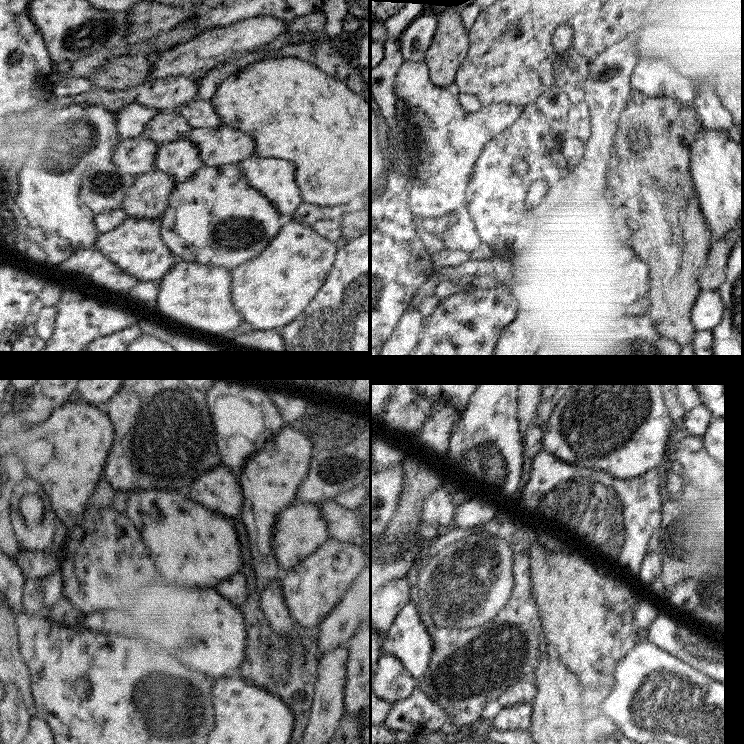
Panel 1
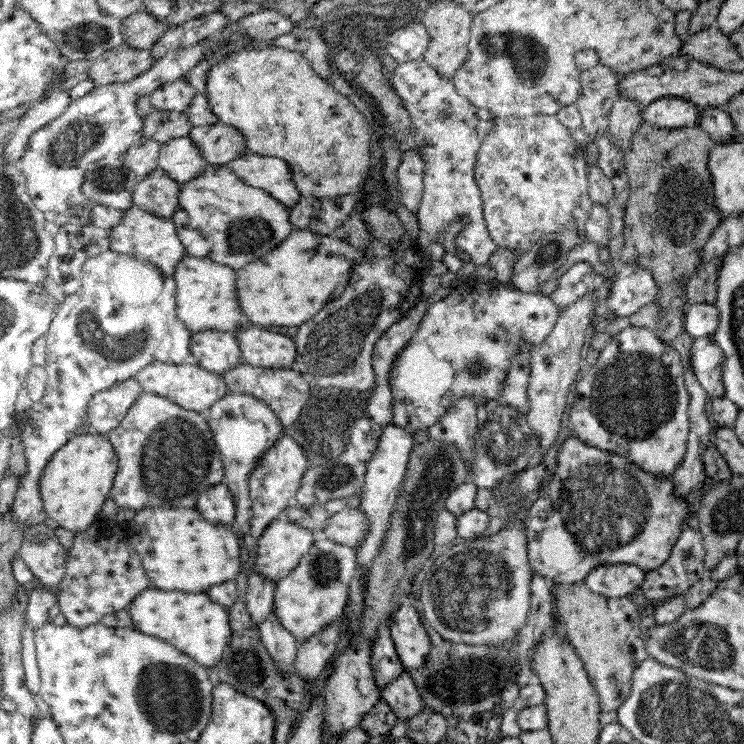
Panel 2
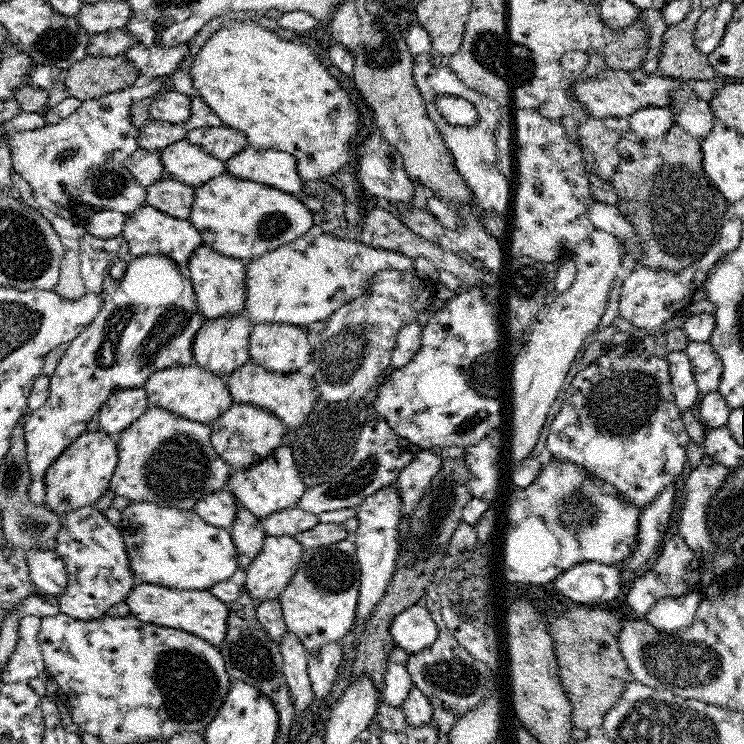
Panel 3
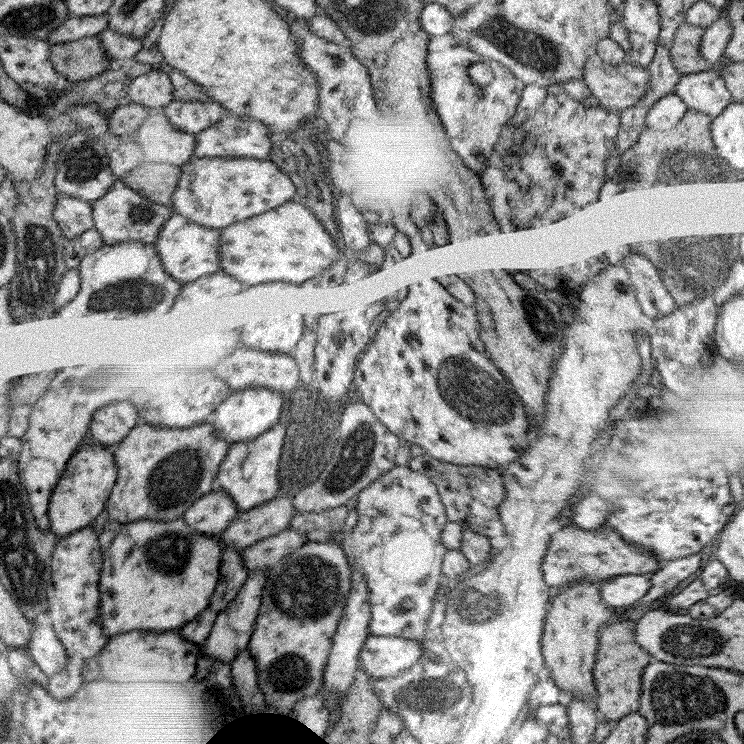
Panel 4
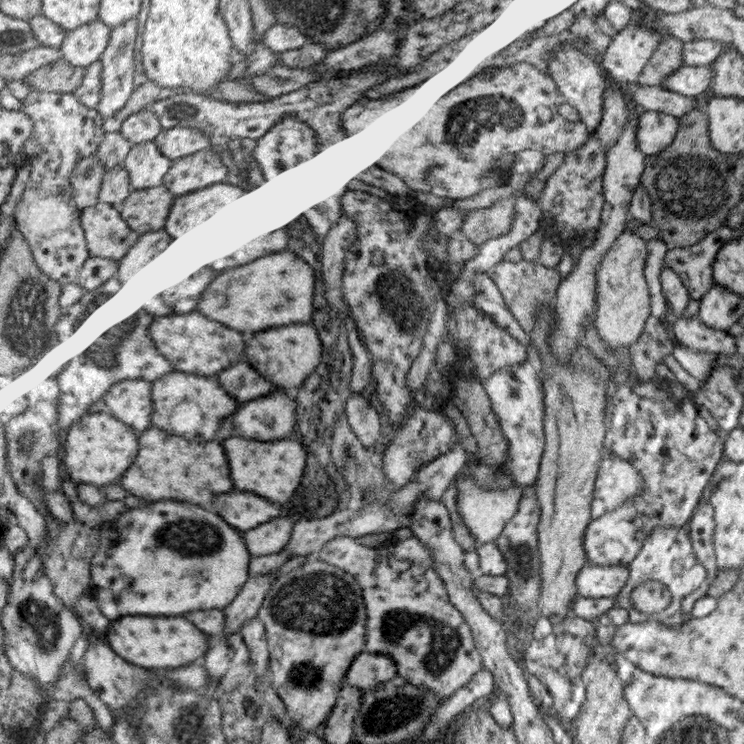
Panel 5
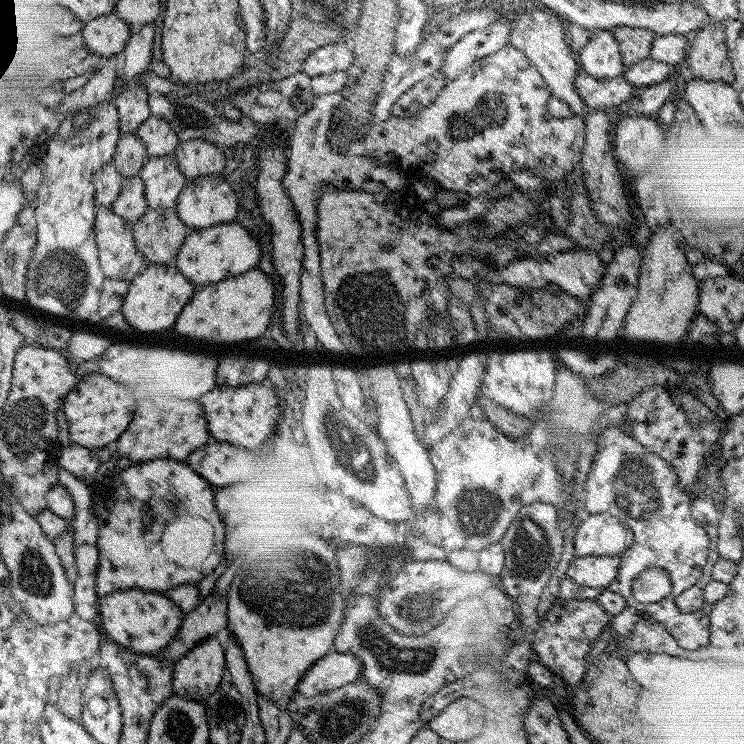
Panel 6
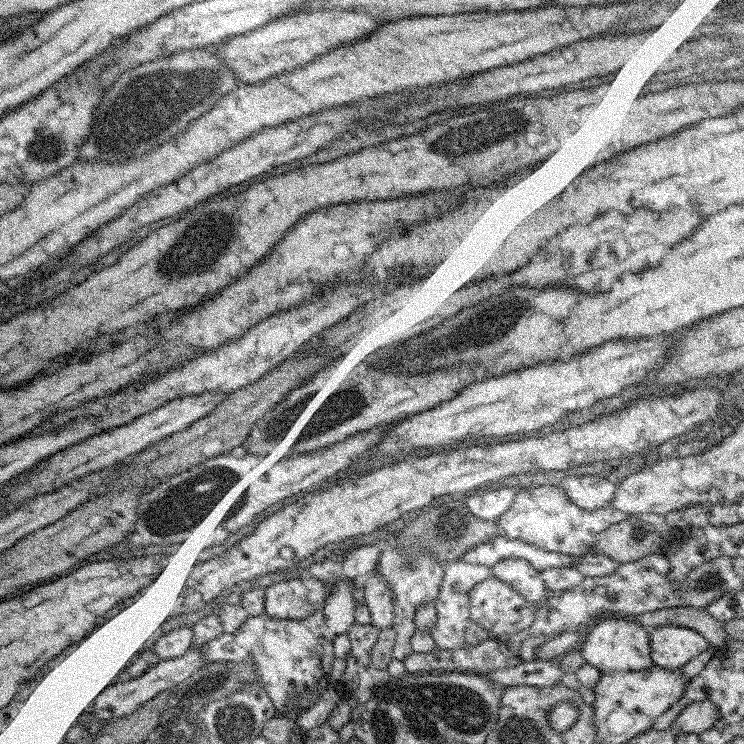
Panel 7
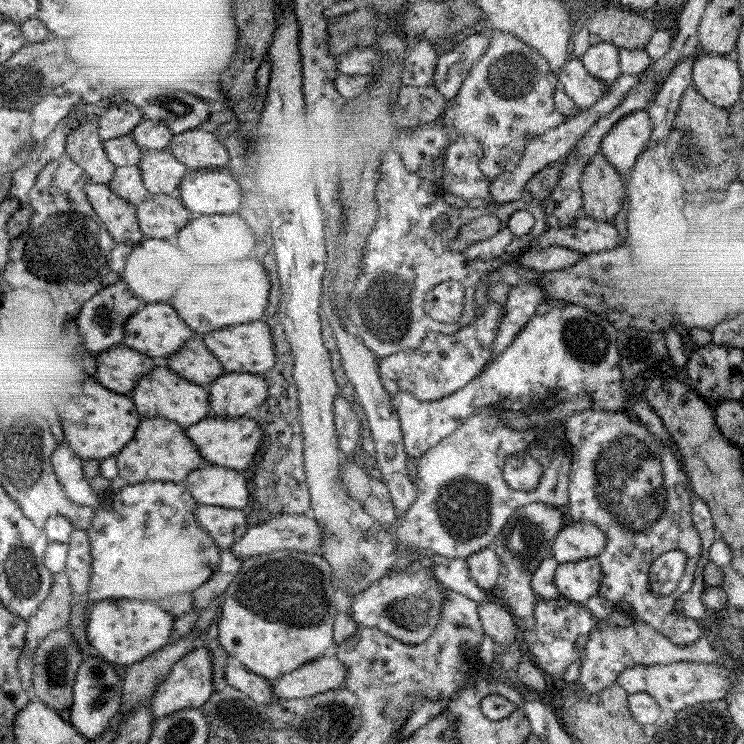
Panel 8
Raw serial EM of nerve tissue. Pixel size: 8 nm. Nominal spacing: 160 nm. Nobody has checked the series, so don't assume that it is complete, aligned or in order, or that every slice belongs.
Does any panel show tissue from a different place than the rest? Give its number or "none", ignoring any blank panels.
7

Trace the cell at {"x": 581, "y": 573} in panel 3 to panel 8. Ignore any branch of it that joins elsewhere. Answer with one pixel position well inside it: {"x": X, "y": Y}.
{"x": 580, "y": 581}

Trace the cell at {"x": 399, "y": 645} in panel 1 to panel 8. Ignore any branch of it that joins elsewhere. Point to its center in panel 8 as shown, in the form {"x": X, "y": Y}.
{"x": 326, "y": 674}

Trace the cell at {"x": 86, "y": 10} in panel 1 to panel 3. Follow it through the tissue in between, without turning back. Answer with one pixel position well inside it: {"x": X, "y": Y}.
{"x": 55, "y": 41}

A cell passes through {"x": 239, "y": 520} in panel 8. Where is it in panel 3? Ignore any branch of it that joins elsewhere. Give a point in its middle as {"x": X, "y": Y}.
{"x": 290, "y": 522}

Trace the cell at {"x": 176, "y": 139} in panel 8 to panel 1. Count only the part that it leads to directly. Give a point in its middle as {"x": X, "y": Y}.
{"x": 221, "y": 146}

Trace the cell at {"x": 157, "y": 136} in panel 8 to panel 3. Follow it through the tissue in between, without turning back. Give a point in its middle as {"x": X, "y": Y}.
{"x": 174, "y": 107}

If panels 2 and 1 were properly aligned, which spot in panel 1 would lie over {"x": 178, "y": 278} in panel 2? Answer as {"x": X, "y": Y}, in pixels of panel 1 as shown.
{"x": 164, "y": 280}

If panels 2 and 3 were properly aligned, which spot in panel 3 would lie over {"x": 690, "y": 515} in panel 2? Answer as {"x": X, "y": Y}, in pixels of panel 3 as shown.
{"x": 677, "y": 521}

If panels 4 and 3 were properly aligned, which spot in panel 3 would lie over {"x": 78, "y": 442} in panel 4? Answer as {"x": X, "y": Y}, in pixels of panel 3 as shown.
{"x": 89, "y": 419}

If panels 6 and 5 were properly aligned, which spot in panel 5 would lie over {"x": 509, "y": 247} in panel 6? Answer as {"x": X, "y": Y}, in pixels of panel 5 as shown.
{"x": 521, "y": 235}

